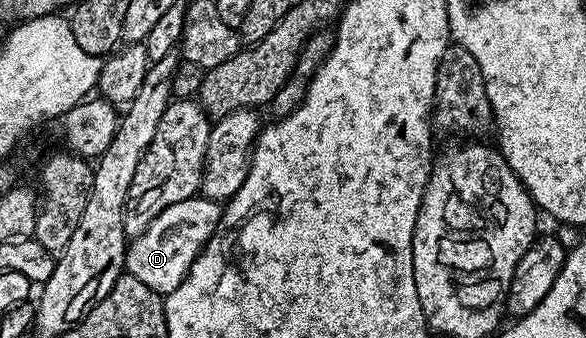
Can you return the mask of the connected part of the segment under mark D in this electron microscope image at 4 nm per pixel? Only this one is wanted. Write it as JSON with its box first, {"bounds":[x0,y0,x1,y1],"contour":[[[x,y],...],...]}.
{"bounds":[124,195,222,295],"contour":[[[200,195],[183,199],[183,203],[171,203],[142,233],[128,242],[124,272],[135,275],[135,279],[147,283],[156,293],[167,295],[175,291],[217,229],[222,212],[222,202]]]}

